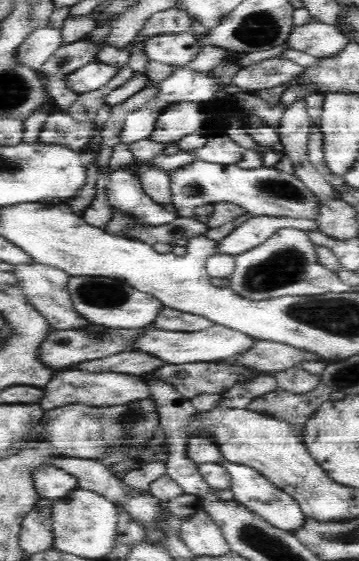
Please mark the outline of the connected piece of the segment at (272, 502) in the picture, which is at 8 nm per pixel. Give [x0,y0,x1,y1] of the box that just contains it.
[224,462,308,533]

